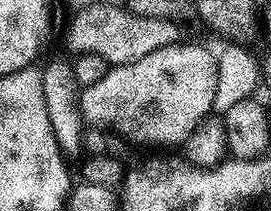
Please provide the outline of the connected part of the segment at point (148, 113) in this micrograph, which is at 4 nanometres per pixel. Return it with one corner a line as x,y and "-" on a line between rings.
186,41
178,42
172,47
159,49
157,53
149,53
149,57
143,57
141,61
133,61
132,63
117,63
108,66
105,77
101,77
101,81
82,88
79,93
79,108
83,114
83,121
87,127
96,127
98,131
110,133
112,136
120,135
123,139
132,139
135,143
148,143
151,147
175,147
178,148
189,137
189,133
193,133
193,129
197,129
197,125
201,125
203,119
208,118
213,111
213,97
217,97
217,77
219,76
219,61
216,52
211,52
207,47
201,47
197,43
186,43

